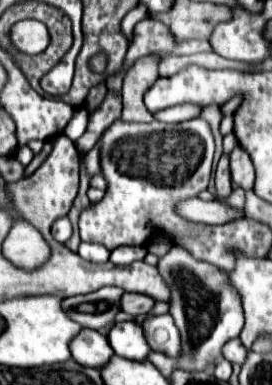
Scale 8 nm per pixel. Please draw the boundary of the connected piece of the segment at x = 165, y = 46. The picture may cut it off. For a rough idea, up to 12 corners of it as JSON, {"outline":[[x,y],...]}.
{"outline":[[151,17],[135,25],[123,67],[151,53],[213,51],[205,41],[175,43]]}

